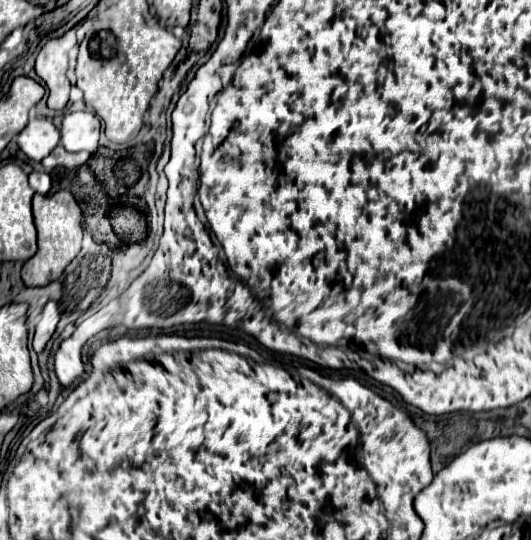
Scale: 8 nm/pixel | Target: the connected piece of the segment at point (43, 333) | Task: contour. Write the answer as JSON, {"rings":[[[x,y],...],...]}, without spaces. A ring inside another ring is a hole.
{"rings":[[[48,301],[44,305],[44,311],[40,315],[40,321],[38,321],[36,333],[34,333],[34,349],[36,349],[36,353],[40,353],[46,347],[46,343],[50,341],[56,325],[58,325],[58,319],[60,319],[58,305],[54,301]]]}

